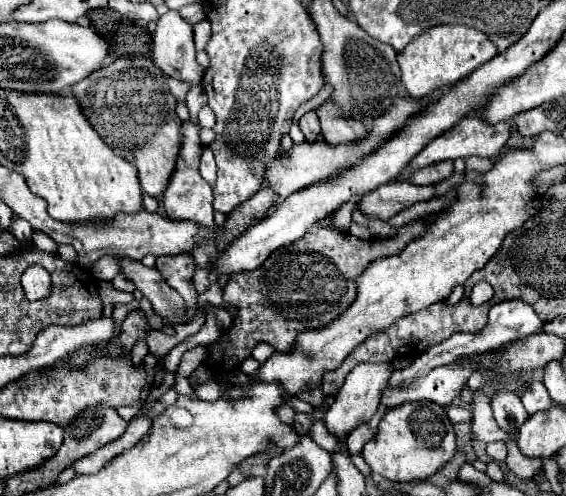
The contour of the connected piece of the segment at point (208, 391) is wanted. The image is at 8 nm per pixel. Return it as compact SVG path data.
M211 379L196 387L195 393L202 400L214 402L219 398L221 388L215 380Z

